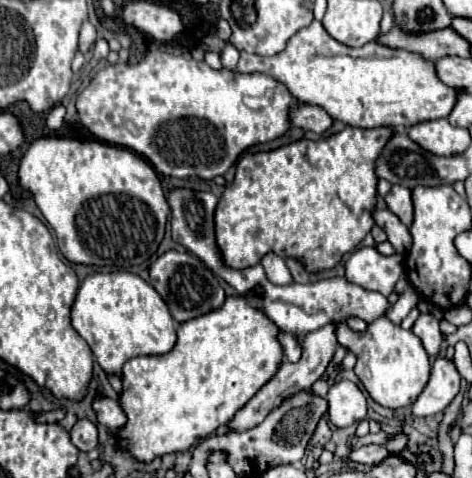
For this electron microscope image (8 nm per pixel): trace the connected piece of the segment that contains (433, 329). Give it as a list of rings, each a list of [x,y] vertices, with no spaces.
[[[421,314],[417,318],[417,322],[413,324],[413,334],[421,338],[423,342],[423,348],[427,350],[429,356],[437,356],[439,354],[439,348],[441,348],[441,340],[443,340],[443,334],[439,330],[439,322],[431,316],[431,314]]]

